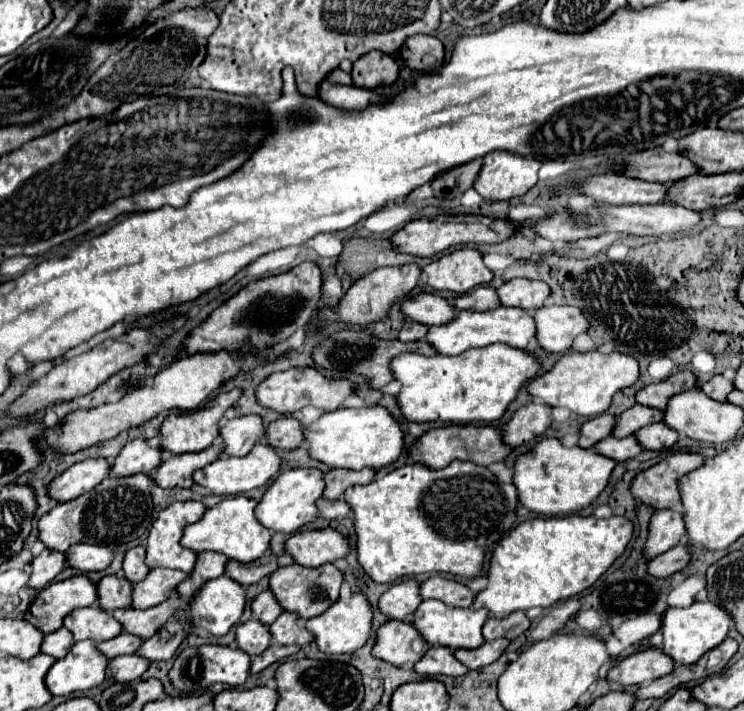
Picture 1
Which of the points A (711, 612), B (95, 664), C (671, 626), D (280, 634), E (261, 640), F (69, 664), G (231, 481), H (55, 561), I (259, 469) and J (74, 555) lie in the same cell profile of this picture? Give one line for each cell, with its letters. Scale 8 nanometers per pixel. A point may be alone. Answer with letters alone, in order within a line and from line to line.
A C
B F
D
E
G I
H
J

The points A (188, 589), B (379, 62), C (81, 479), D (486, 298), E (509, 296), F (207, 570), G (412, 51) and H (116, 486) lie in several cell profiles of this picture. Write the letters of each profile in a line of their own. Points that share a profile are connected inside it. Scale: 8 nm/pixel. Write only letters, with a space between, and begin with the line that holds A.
A F
B
C
D
E
G
H

